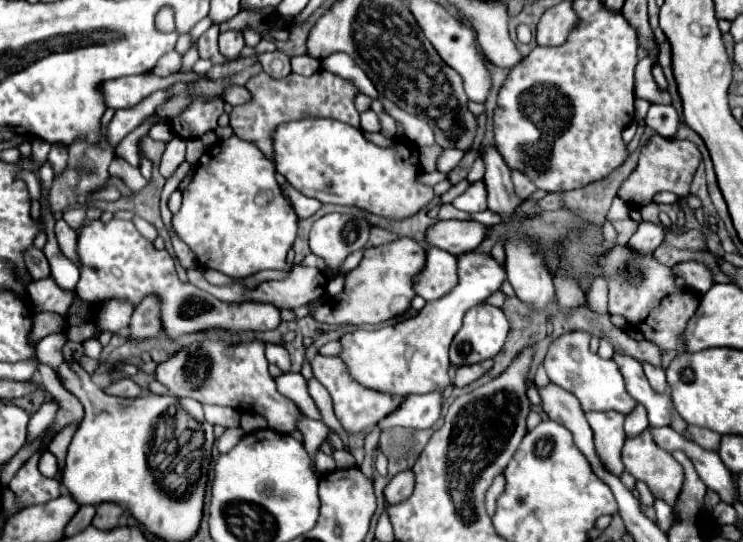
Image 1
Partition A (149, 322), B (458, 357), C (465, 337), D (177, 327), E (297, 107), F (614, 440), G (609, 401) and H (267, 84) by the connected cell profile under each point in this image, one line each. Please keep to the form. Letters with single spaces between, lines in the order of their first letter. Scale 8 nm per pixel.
A
B C
D
E H
F
G

